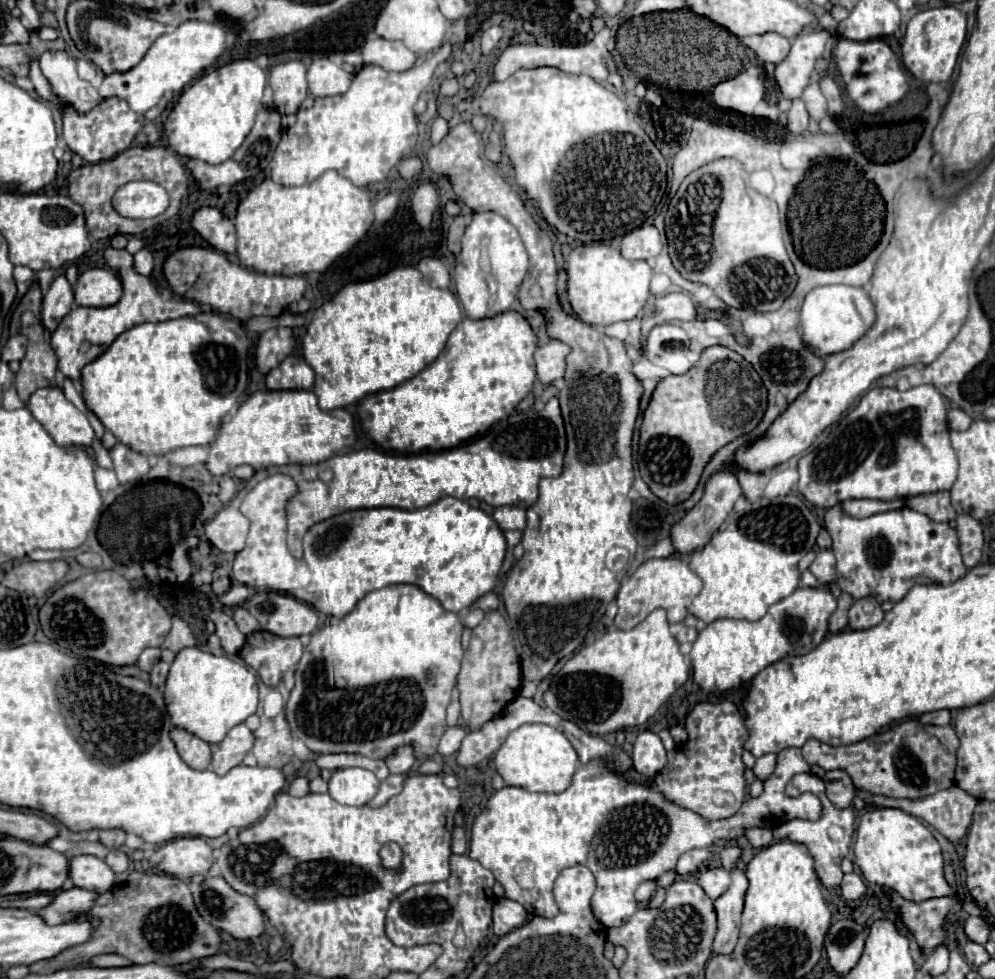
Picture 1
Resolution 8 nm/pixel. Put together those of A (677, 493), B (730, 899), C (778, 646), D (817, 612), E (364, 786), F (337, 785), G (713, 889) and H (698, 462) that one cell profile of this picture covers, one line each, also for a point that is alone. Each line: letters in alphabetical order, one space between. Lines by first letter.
A H
B
C D
E F
G

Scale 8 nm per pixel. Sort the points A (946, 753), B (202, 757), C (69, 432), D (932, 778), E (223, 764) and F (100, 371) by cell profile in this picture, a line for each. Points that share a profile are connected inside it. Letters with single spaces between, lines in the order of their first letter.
A D
B
C
E
F

